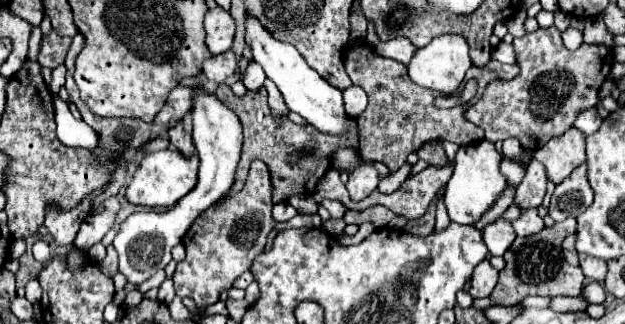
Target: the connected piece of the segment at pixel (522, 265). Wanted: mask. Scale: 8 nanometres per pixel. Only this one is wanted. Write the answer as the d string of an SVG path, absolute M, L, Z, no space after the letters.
M569 217L563 223L555 223L553 227L545 227L541 233L531 237L517 237L513 245L505 251L505 269L499 273L499 283L495 285L493 293L489 295L493 305L515 305L521 303L529 295L579 295L583 289L585 275L581 269L571 267L563 259L561 243L563 239L575 231L575 219Z

